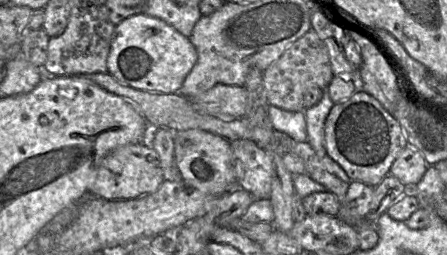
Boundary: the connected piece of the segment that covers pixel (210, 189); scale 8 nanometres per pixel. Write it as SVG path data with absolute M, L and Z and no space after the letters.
M200 129L174 133L175 165L185 183L209 196L221 196L236 187L231 142L228 139Z

